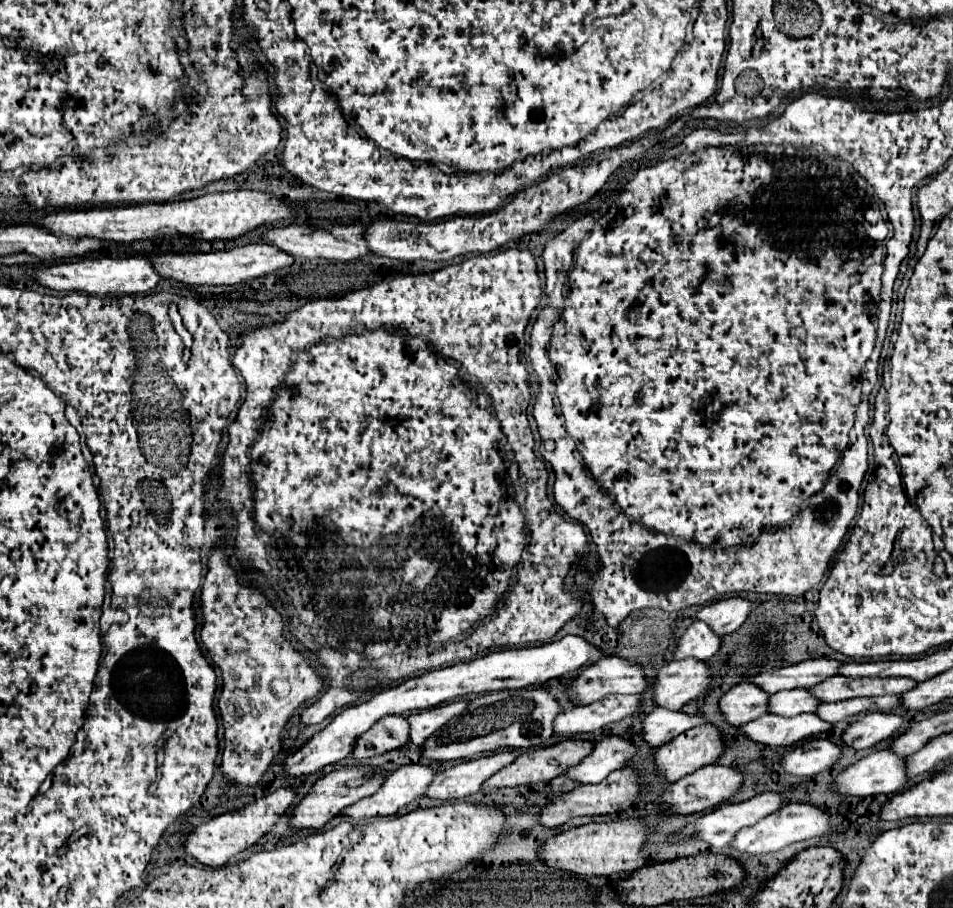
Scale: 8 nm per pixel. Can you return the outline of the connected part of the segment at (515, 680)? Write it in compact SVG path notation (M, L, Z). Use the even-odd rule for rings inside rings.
M565 635L559 641L545 643L539 647L527 647L527 649L507 649L499 653L489 653L485 657L477 657L467 663L459 663L447 669L437 669L423 673L421 677L407 679L395 687L379 691L375 697L371 697L367 703L343 709L323 731L319 731L313 739L309 739L303 747L299 747L293 755L285 759L285 769L281 777L305 777L311 773L317 773L319 769L333 765L341 759L345 759L357 735L367 731L377 719L385 715L401 715L405 711L415 709L431 709L437 707L453 697L463 697L467 693L489 693L489 691L503 691L503 689L523 689L535 683L545 683L553 677L561 677L567 673L573 673L581 669L589 661L601 659L601 651L589 645L585 639L575 635Z

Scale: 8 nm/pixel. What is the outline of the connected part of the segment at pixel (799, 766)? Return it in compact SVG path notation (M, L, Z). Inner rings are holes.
M811 739L789 751L781 759L781 767L789 775L811 777L823 769L829 769L841 757L841 749L827 739Z

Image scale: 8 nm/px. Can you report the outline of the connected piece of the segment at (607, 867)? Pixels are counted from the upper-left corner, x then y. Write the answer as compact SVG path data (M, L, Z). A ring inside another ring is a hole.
M621 819L621 821L603 821L603 823L587 823L581 827L567 829L551 839L547 839L539 857L545 865L577 873L577 875L613 875L613 873L631 873L643 865L647 865L645 855L641 853L641 845L647 837L647 827L643 819Z

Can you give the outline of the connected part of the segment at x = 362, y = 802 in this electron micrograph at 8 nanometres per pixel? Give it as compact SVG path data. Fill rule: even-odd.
M403 765L393 771L391 777L373 795L363 797L357 803L345 807L339 815L351 817L355 821L395 815L401 807L409 805L425 793L425 787L435 773L437 771L429 765Z

